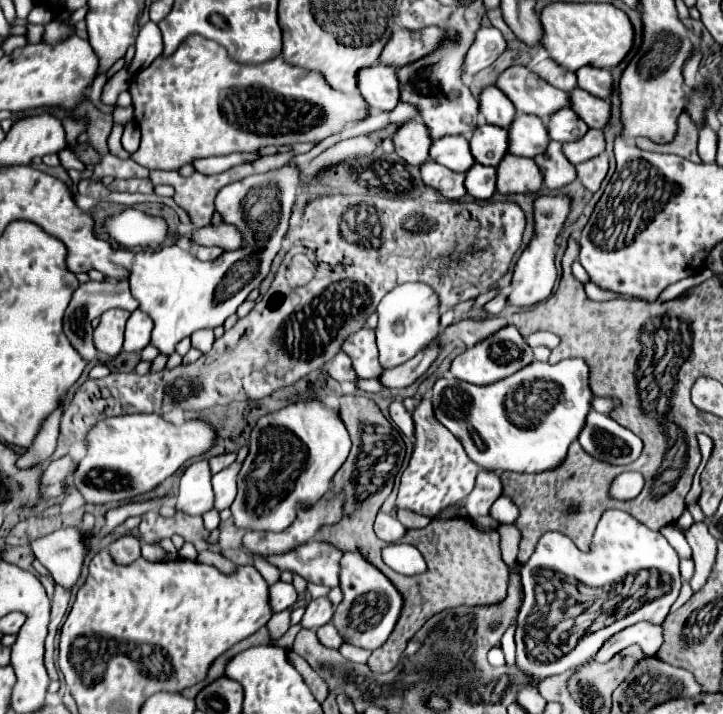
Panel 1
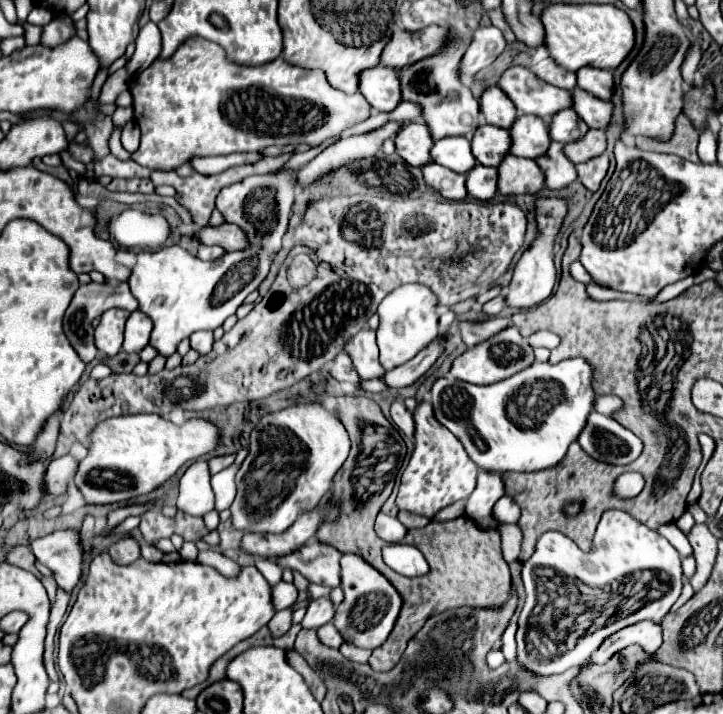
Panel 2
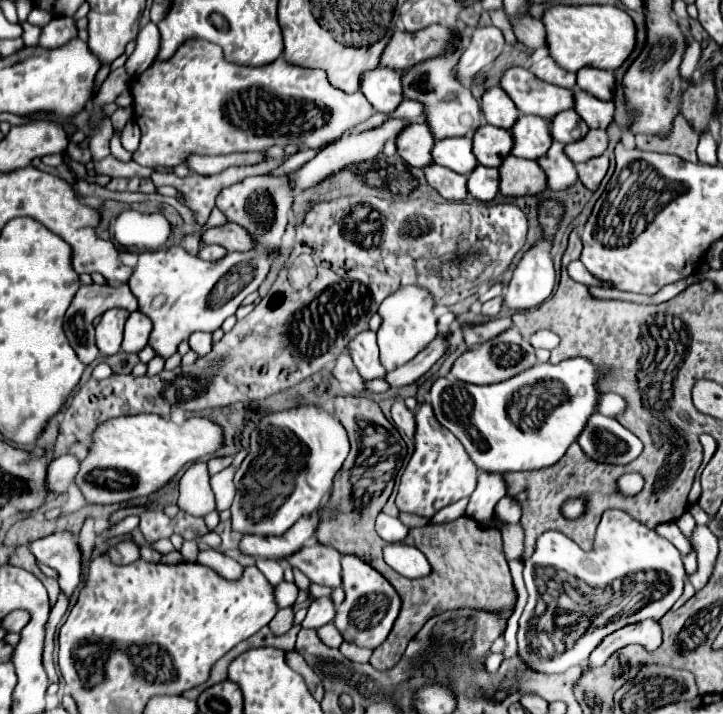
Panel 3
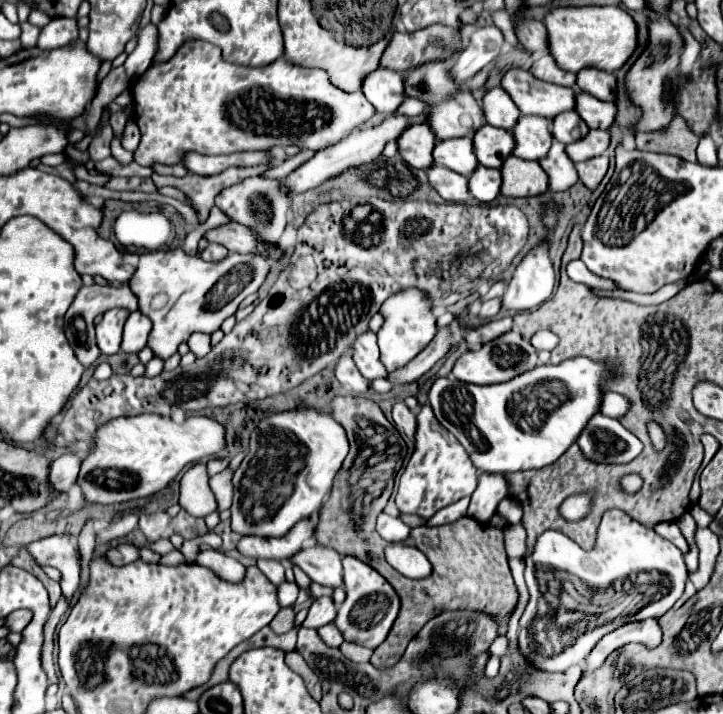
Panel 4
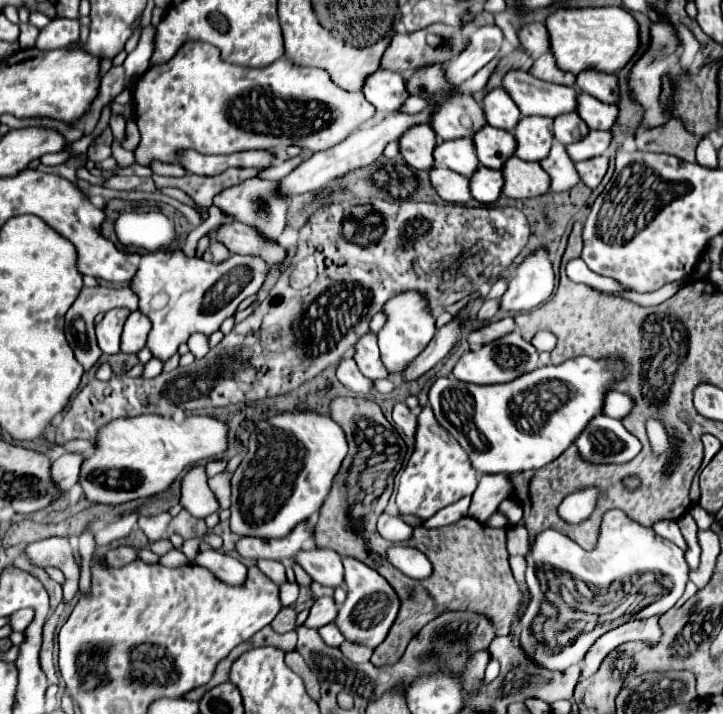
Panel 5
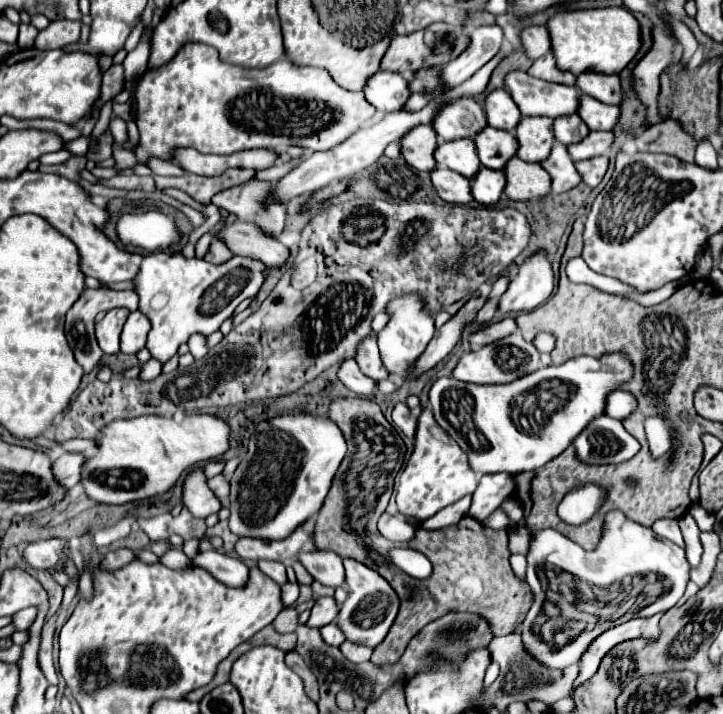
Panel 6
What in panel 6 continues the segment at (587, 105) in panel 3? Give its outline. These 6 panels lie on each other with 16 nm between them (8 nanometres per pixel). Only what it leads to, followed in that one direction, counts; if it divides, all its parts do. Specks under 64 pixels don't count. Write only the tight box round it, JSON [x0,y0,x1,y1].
[578,94,620,130]

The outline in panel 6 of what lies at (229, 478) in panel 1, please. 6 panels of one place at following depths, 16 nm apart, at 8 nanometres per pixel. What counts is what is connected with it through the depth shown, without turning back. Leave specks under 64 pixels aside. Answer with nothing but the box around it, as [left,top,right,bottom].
[208,474,228,508]

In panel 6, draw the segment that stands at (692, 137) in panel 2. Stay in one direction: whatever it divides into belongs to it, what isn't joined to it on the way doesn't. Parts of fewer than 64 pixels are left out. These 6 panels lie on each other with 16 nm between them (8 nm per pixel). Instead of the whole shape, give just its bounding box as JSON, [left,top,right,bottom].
[636,122,696,162]

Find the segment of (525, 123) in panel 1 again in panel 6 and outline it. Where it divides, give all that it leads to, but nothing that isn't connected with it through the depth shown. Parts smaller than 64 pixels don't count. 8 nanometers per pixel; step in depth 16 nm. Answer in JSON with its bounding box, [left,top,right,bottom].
[516,118,554,162]

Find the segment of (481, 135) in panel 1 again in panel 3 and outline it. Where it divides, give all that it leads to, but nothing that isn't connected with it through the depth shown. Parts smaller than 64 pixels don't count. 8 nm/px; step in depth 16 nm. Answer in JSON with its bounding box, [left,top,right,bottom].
[472,124,512,168]

